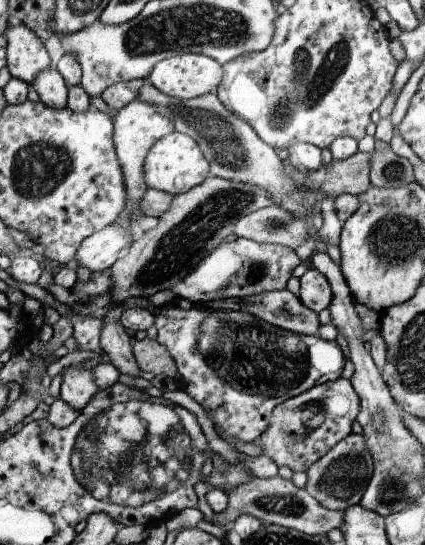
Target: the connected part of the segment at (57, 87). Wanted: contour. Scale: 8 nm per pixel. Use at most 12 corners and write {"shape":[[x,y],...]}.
{"shape":[[46,68],[31,85],[40,101],[60,110],[69,90],[58,69]]}

